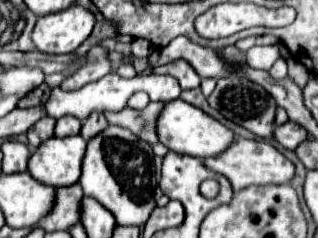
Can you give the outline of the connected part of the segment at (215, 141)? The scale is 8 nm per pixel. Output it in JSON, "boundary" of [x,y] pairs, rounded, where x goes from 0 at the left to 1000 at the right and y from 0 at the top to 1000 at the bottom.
{"boundary":[[[553,416],[541,433],[522,433],[522,450],[509,458],[509,475],[497,492],[497,576],[503,576],[503,601],[516,601],[528,626],[541,626],[553,643],[654,668],[654,660],[673,660],[673,651],[692,651],[698,634],[711,634],[711,618],[723,618],[723,601],[748,567],[730,559],[730,542],[717,542],[711,525],[698,525],[686,500],[648,483],[635,458],[597,441],[572,416]]]}

